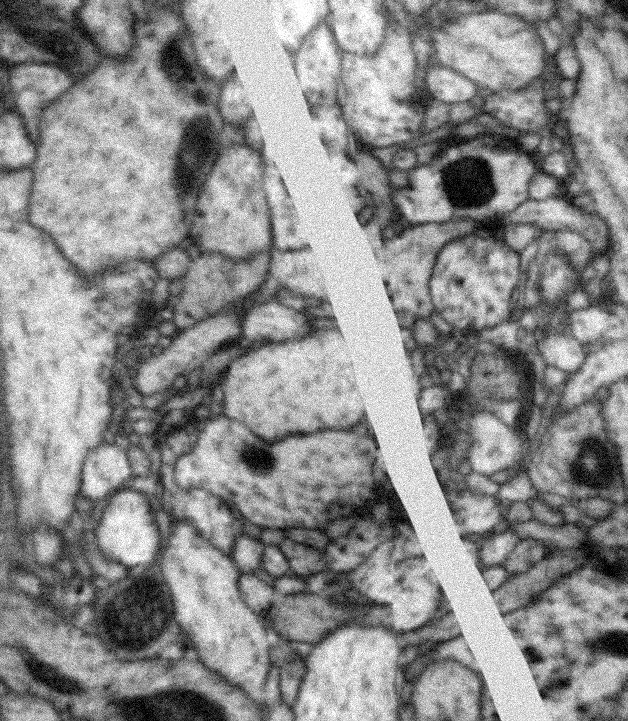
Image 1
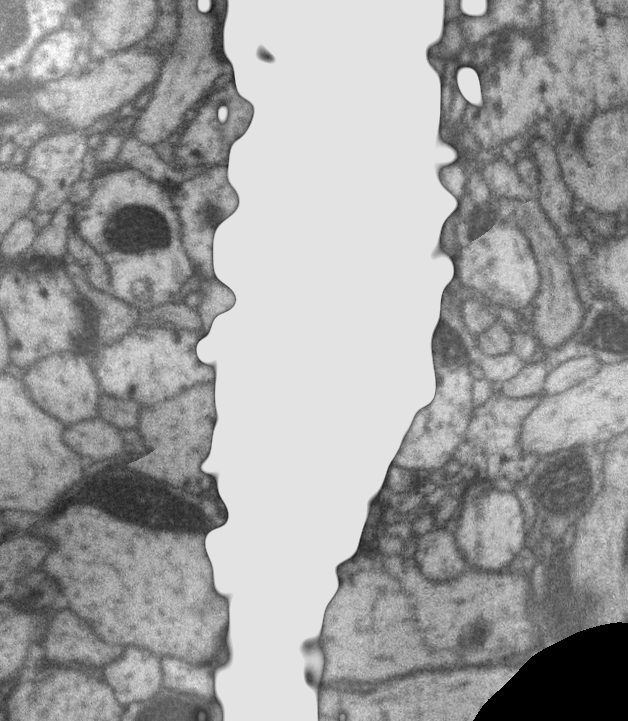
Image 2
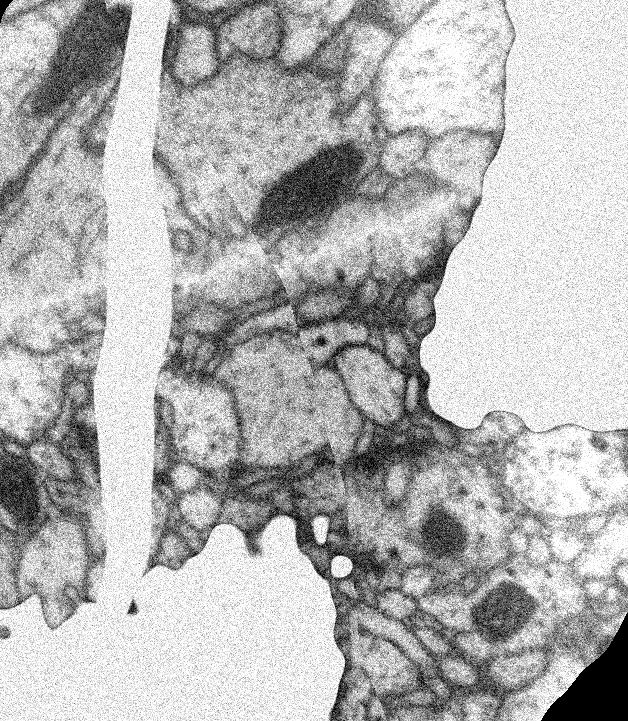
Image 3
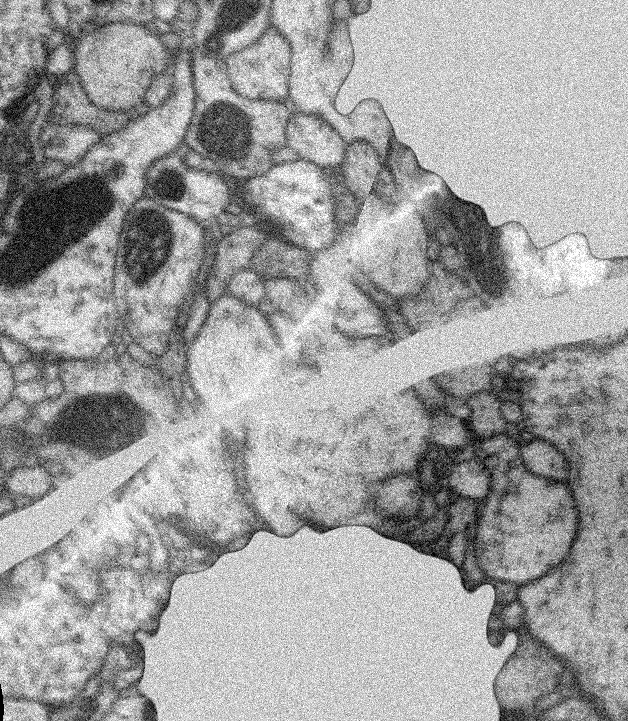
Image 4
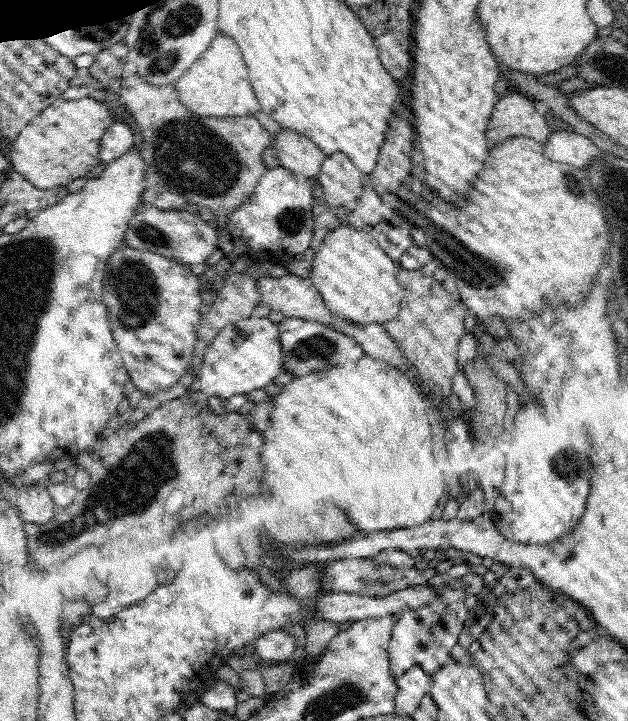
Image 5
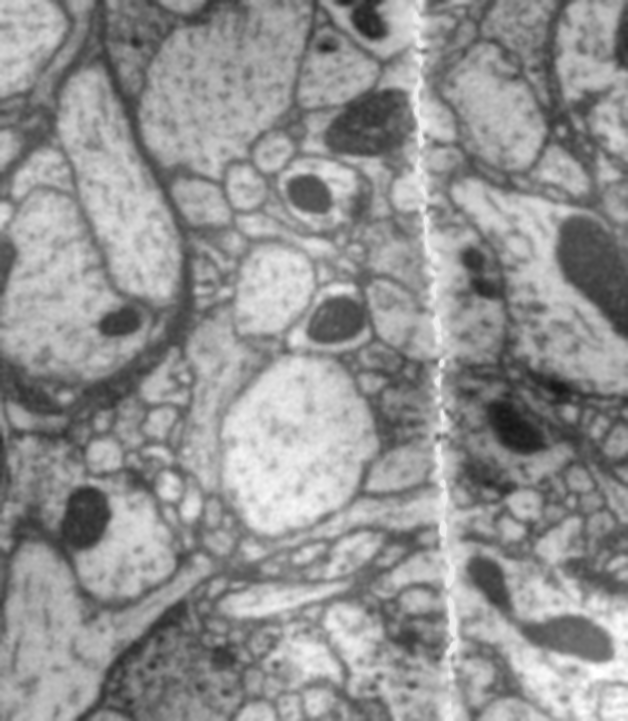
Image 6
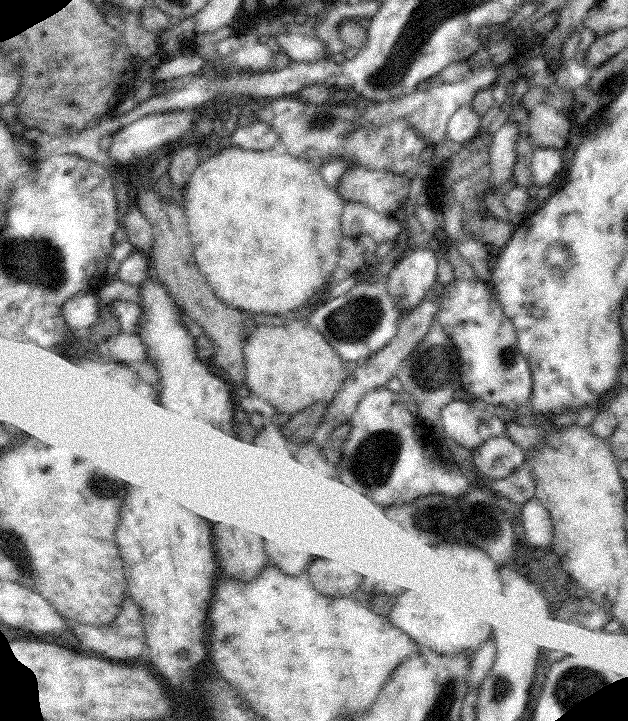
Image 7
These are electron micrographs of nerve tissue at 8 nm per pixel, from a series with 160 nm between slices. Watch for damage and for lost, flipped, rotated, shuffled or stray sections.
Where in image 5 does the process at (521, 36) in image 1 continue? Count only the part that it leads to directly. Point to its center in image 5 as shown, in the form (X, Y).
(56, 149)

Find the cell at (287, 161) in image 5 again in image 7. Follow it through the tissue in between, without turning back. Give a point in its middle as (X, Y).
(334, 575)

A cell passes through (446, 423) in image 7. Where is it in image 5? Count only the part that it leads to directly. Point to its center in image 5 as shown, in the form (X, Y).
(178, 235)

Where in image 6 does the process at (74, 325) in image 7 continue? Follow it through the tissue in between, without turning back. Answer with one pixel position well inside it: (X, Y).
(103, 455)

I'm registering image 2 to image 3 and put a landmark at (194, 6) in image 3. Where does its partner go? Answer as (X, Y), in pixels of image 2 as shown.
(111, 708)

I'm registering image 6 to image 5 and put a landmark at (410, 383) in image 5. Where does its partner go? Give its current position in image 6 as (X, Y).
(240, 383)

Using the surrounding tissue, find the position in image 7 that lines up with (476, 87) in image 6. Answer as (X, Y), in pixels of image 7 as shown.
(586, 548)

